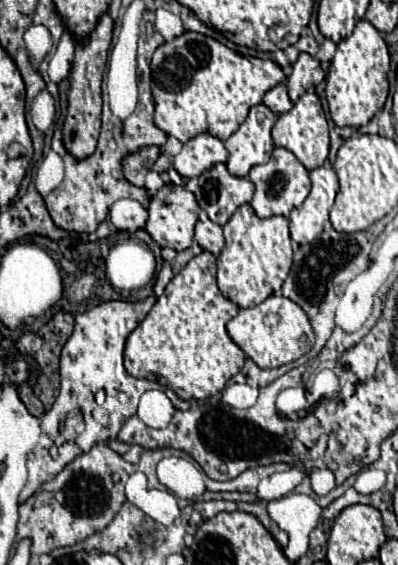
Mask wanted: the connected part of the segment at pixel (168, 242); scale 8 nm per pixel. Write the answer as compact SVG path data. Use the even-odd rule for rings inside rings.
M165 184L149 204L149 220L145 224L145 230L151 234L151 238L161 246L161 248L173 248L173 250L185 250L193 244L193 226L199 218L201 208L197 206L195 196L175 184Z

